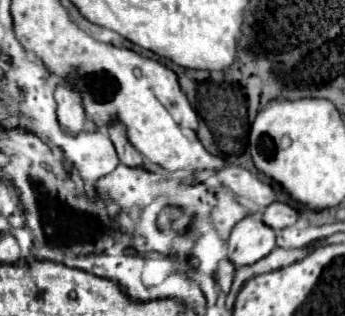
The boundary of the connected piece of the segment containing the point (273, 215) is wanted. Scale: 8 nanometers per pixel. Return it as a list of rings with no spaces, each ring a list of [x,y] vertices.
[[[272,202],[262,210],[262,222],[274,230],[292,226],[296,220],[298,220],[298,212],[284,202]]]

